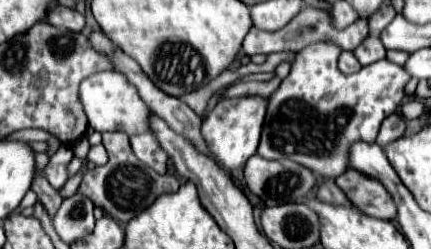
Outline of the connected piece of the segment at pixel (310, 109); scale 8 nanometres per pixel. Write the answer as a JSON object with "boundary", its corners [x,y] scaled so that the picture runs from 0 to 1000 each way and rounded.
{"boundary":[[[731,173],[689,213],[675,293],[652,325],[647,357],[619,398],[619,462],[610,494],[606,574],[596,614],[615,639],[671,639],[694,663],[726,679],[740,711],[782,711],[805,679],[805,606],[819,566],[865,574],[889,478],[930,430],[940,390],[935,349],[949,301],[935,269],[884,237],[875,253],[845,265],[819,301],[800,301],[784,277],[784,217],[791,193],[768,173]]]}

